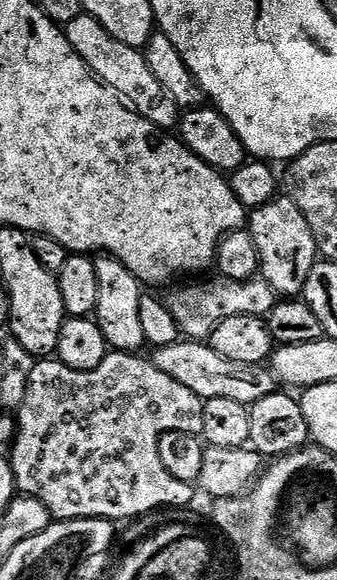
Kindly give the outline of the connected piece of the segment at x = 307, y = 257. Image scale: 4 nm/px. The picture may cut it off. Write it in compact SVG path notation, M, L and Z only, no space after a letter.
M286 194L276 195L274 200L250 213L247 230L257 245L262 279L276 295L285 298L300 295L319 258L316 240L309 222L305 222L305 214L301 214L301 206Z

